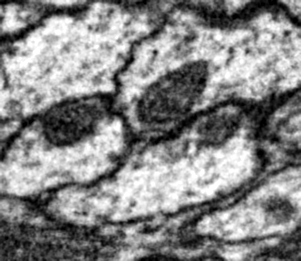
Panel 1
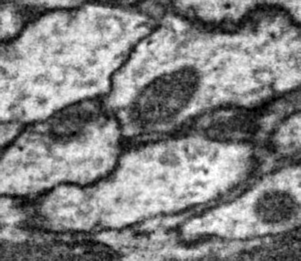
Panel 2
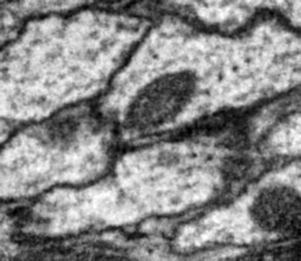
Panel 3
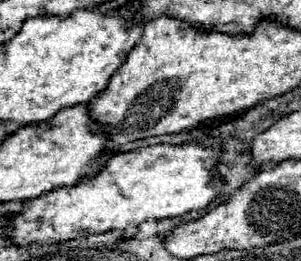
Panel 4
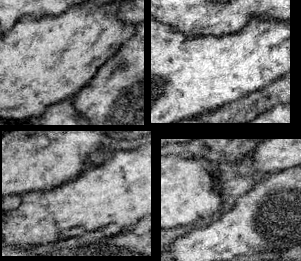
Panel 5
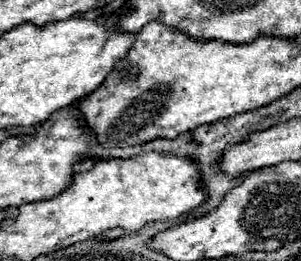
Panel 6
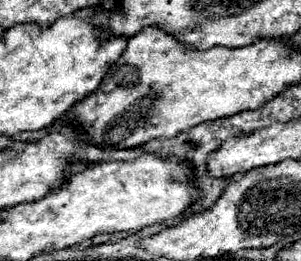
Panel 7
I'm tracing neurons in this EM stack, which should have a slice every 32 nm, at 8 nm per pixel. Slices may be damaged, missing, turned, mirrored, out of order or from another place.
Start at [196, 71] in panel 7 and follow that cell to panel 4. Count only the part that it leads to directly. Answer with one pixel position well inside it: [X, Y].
[170, 81]

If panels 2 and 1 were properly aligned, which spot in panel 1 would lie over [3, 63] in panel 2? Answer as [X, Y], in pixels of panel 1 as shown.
[3, 62]

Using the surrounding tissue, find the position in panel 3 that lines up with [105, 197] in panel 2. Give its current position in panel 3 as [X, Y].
[105, 196]

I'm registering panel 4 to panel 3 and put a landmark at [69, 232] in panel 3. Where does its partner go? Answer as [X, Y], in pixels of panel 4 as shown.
[69, 231]

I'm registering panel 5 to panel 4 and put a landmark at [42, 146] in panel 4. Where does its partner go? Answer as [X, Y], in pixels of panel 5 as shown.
[41, 139]

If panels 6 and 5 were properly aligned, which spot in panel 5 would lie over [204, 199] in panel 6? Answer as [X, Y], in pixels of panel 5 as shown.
[214, 204]

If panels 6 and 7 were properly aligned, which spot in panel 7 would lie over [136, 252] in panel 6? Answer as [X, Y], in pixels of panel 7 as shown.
[136, 253]

